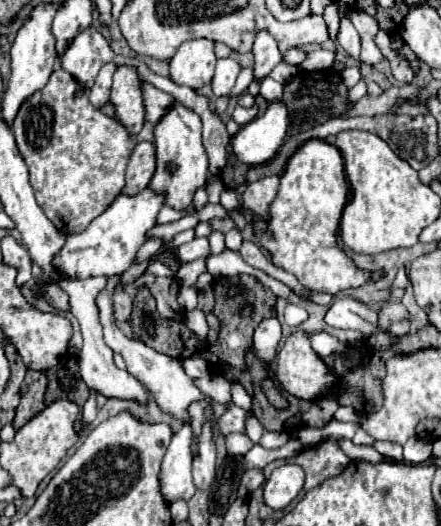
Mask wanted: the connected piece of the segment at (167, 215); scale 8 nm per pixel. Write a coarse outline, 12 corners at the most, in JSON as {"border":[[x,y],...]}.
{"border":[[163,205],[159,211],[157,223],[171,223],[181,219],[183,215],[191,213],[193,207],[185,211]]}

